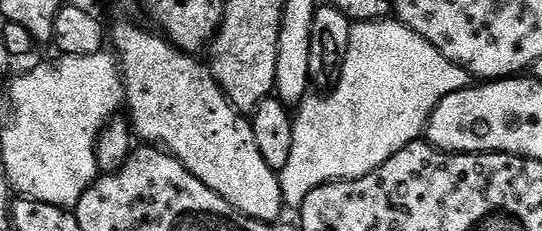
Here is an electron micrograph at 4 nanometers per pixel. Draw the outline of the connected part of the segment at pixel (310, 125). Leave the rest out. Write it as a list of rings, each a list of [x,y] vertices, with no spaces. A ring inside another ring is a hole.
[[[379,19],[377,21],[359,21],[350,30],[348,55],[344,72],[340,79],[325,94],[326,101],[318,102],[314,95],[302,98],[293,114],[294,134],[292,135],[292,155],[288,155],[288,163],[280,171],[282,182],[282,200],[287,206],[301,207],[304,199],[308,199],[308,191],[316,191],[329,181],[347,181],[360,179],[376,167],[388,163],[396,151],[408,147],[425,134],[426,124],[436,111],[440,99],[452,95],[461,89],[469,89],[472,81],[469,76],[462,77],[429,77],[426,73],[438,73],[442,65],[446,69],[455,68],[454,61],[440,55],[428,39],[416,35],[407,25],[397,19]],[[394,56],[398,61],[406,61],[406,69],[410,73],[366,73],[374,60],[386,61]]]

